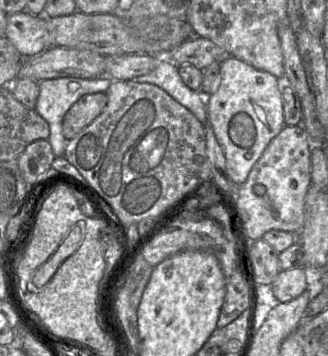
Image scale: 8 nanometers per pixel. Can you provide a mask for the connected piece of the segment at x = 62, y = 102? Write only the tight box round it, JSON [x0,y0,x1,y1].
[34,75,112,157]

